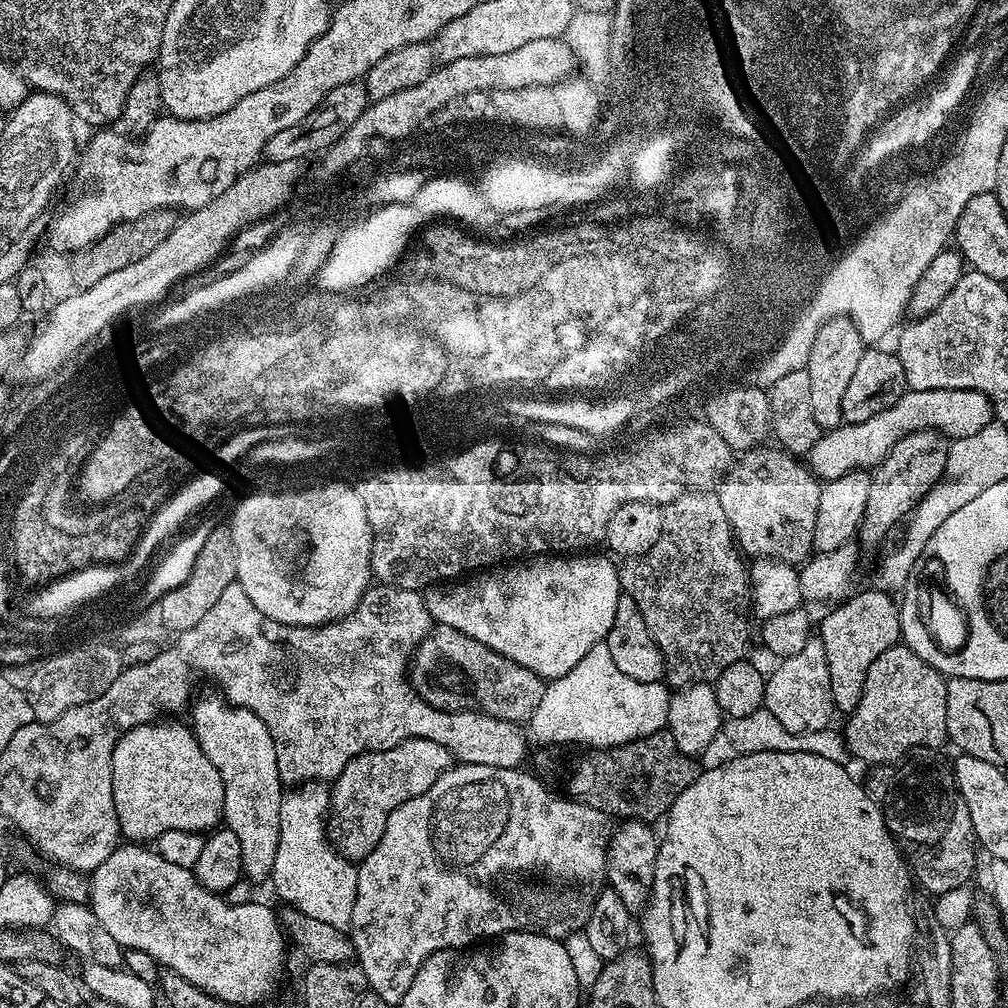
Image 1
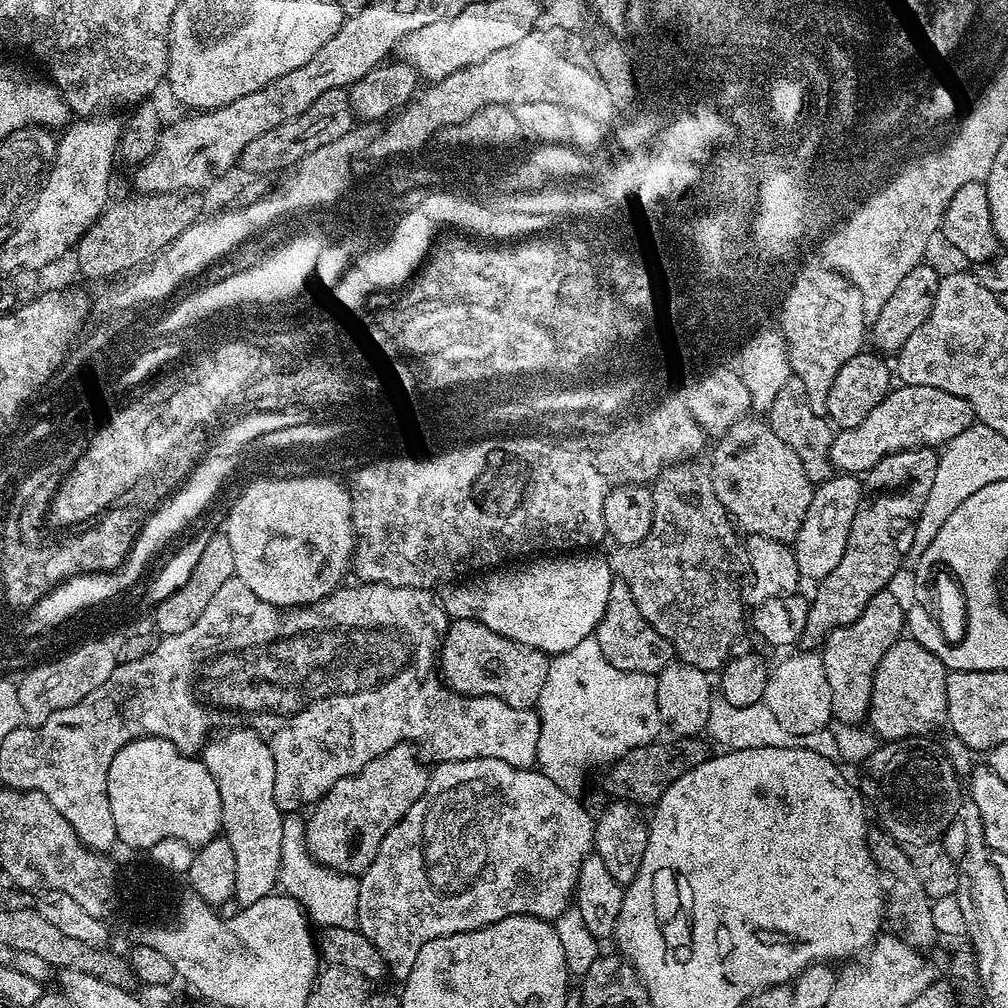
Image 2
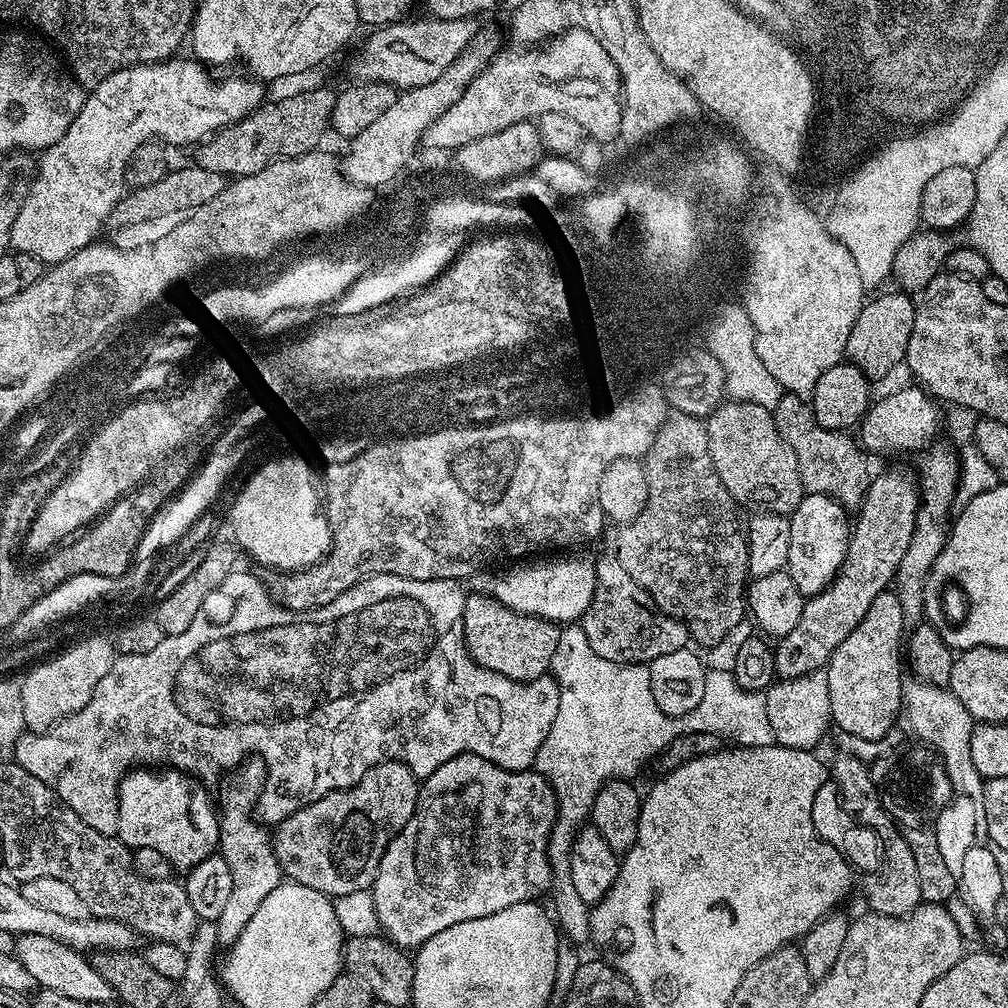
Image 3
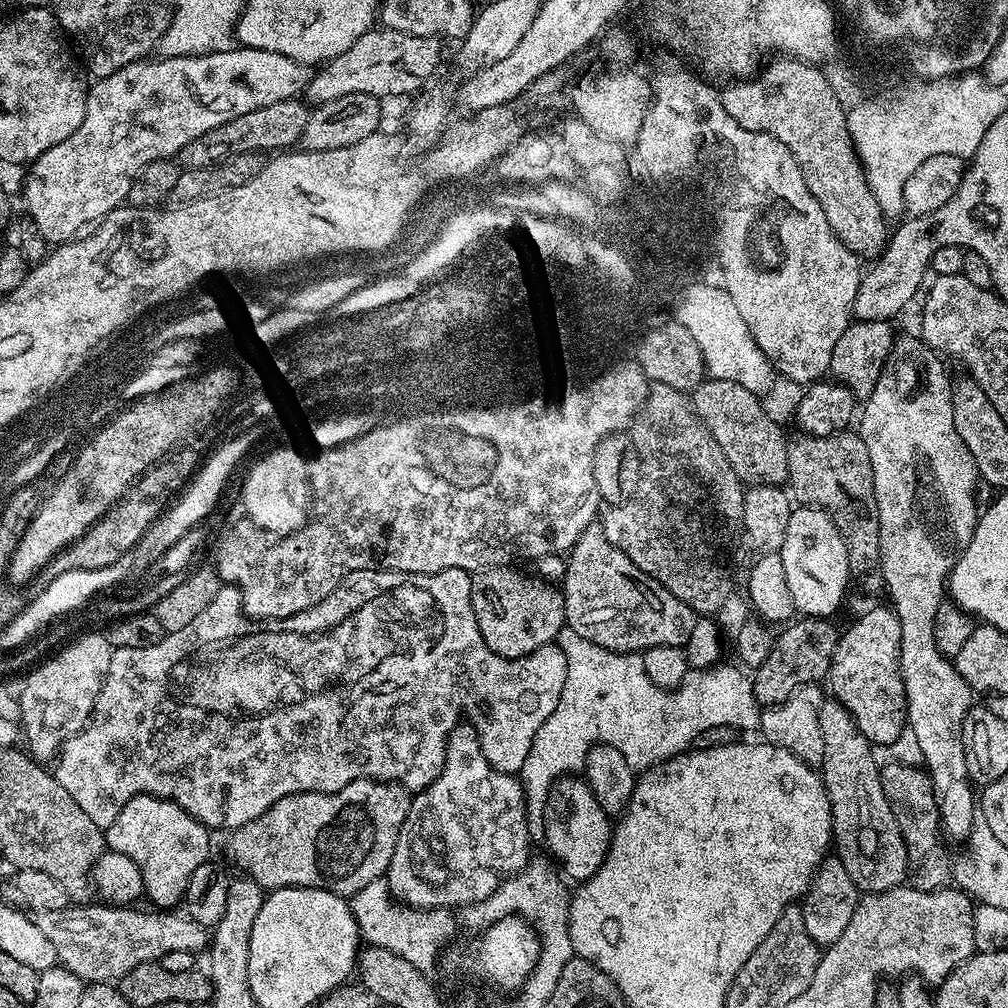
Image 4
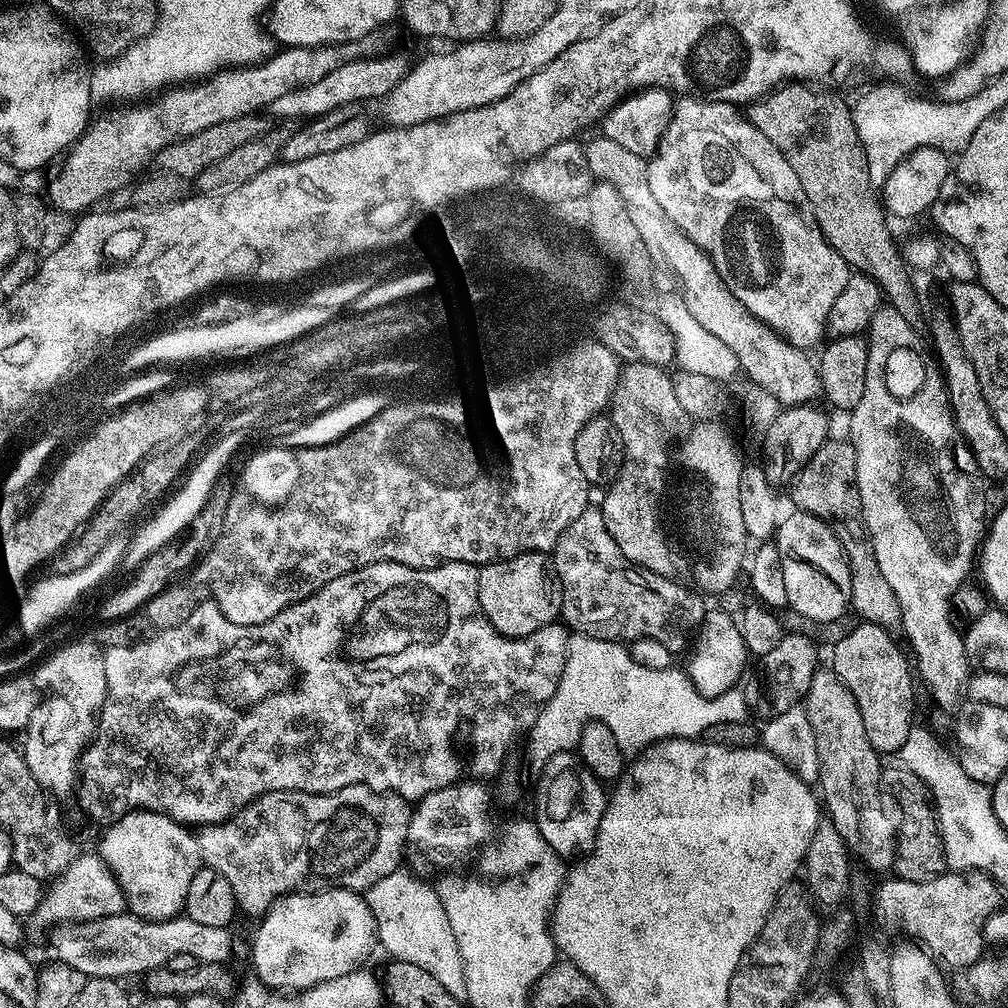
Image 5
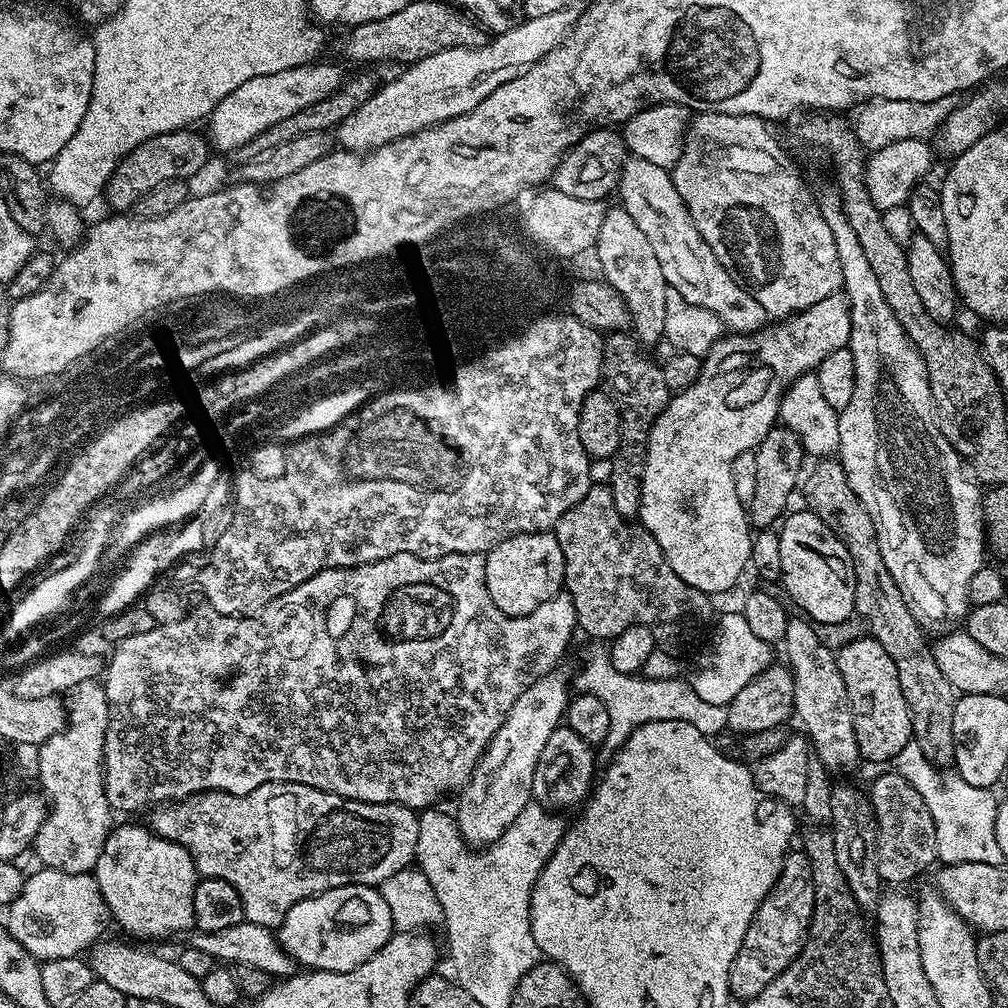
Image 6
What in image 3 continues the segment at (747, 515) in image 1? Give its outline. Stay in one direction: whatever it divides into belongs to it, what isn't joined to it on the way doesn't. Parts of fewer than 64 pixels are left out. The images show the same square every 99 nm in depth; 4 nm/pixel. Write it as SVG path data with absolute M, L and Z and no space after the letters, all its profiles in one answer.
M745 400L723 401L706 420L708 452L722 484L739 505L750 504L763 511L789 515L806 494L798 471L797 452L778 433L772 411Z

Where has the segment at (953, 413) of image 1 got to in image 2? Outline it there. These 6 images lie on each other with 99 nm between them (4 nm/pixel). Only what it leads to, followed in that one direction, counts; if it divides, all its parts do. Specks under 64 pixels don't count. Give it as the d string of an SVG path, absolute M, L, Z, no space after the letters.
M900 384L858 422L858 426L841 428L833 435L828 458L833 469L844 474L869 472L882 458L907 448L934 448L948 444L950 438L962 434L974 422L972 408L958 394L946 394L934 386Z

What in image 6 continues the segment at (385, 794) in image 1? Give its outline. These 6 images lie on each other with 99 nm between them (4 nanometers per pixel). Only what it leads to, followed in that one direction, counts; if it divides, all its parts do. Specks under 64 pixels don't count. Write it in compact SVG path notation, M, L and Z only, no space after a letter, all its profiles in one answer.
M270 782L241 796L229 792L199 792L185 800L155 805L147 816L147 827L156 835L188 849L201 877L222 878L238 890L247 923L273 930L279 929L295 904L311 896L347 884L383 884L386 878L415 861L418 846L419 822L413 809L402 804L346 800L333 792L294 782Z

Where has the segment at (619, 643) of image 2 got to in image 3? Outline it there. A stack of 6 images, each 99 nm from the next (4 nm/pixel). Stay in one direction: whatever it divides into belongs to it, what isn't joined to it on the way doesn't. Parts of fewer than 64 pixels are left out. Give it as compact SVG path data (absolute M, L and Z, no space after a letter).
M605 554L595 561L596 589L590 606L584 611L582 627L590 650L606 662L619 664L649 664L662 654L674 654L674 650L689 647L688 627L681 620L658 614L658 609L648 592L618 566L615 556Z

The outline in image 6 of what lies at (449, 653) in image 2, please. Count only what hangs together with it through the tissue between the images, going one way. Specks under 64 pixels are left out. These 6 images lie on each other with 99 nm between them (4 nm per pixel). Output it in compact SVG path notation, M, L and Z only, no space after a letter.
M551 531L520 532L517 536L508 536L498 546L494 546L484 556L484 577L486 590L490 590L490 598L498 610L507 616L525 616L538 606L556 599L564 588L564 555L562 546L558 546L558 538Z

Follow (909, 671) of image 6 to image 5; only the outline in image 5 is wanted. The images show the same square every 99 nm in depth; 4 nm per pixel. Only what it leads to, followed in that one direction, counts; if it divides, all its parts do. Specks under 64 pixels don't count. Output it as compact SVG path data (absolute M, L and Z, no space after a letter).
M829 438L823 446L806 462L806 466L796 476L790 488L790 499L797 509L806 514L814 514L828 524L829 530L838 538L850 566L850 608L861 621L877 624L879 628L895 630L901 627L900 603L894 598L890 582L878 567L874 558L874 546L864 525L864 515L860 509L860 495L856 489L856 455L854 446L847 439Z

